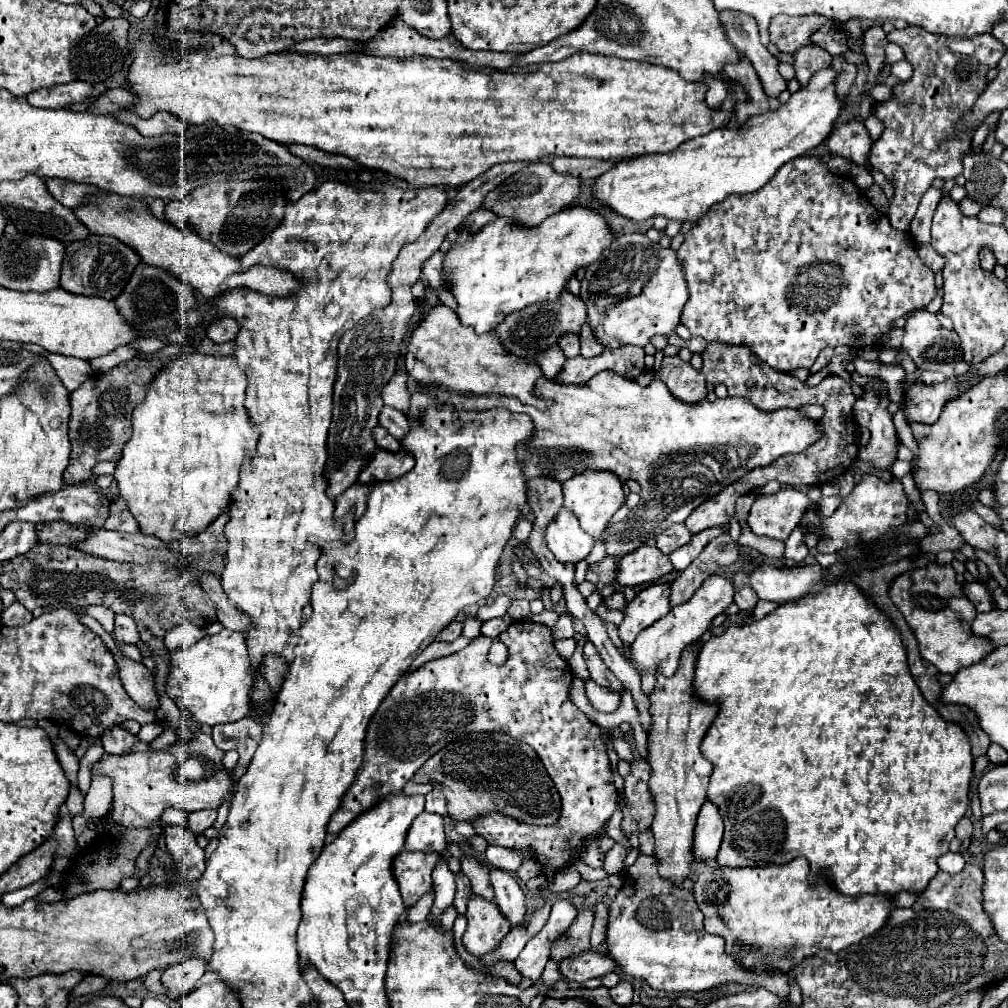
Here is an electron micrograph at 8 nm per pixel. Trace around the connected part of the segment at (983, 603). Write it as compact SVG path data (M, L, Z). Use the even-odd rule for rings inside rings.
M980 581L964 583L964 593L968 595L968 599L972 599L972 603L978 611L992 611L992 597L984 583L980 583Z

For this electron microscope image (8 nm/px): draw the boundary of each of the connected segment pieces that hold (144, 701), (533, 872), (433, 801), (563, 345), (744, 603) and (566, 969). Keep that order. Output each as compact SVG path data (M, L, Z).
M114 653L114 661L118 665L120 679L122 679L126 693L142 707L158 707L158 697L156 697L156 691L152 685L154 675L142 663L138 663L126 655Z
M535 858L525 859L518 869L518 876L523 882L527 882L531 878L535 878L541 874L542 867Z
M430 791L426 795L426 811L434 811L434 813L440 813L440 815L448 815L446 813L446 799L440 791Z
M576 333L560 335L558 345L560 345L560 349L564 351L566 357L576 357L576 355L580 355L580 341L578 341L578 335L576 335Z
M736 585L734 603L740 607L740 611L752 611L758 603L758 597L752 593L752 589L748 585Z
M586 949L580 955L572 955L560 961L560 971L568 981L584 983L592 977L604 977L606 973L616 971L618 965L608 953Z

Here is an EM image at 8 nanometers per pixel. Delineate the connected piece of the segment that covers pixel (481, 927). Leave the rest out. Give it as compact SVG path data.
M476 893L468 897L466 919L468 919L468 927L462 941L466 951L476 957L494 951L504 939L504 935L510 931L510 921L502 915L498 905L486 901Z

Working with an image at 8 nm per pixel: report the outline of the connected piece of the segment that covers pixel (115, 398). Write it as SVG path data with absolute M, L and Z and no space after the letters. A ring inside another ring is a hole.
M134 357L106 373L92 375L76 391L70 393L72 415L70 415L68 433L70 433L72 453L70 453L70 465L64 471L64 483L80 485L86 479L90 479L96 463L118 461L122 457L122 449L130 439L132 411L136 403L144 399L144 393L140 391L140 383L144 383L144 379L150 379L156 371L160 371L162 365L164 361L158 361L158 359L146 361L146 359ZM106 397L108 397L108 407L106 407ZM106 429L108 429L108 447L106 447Z

